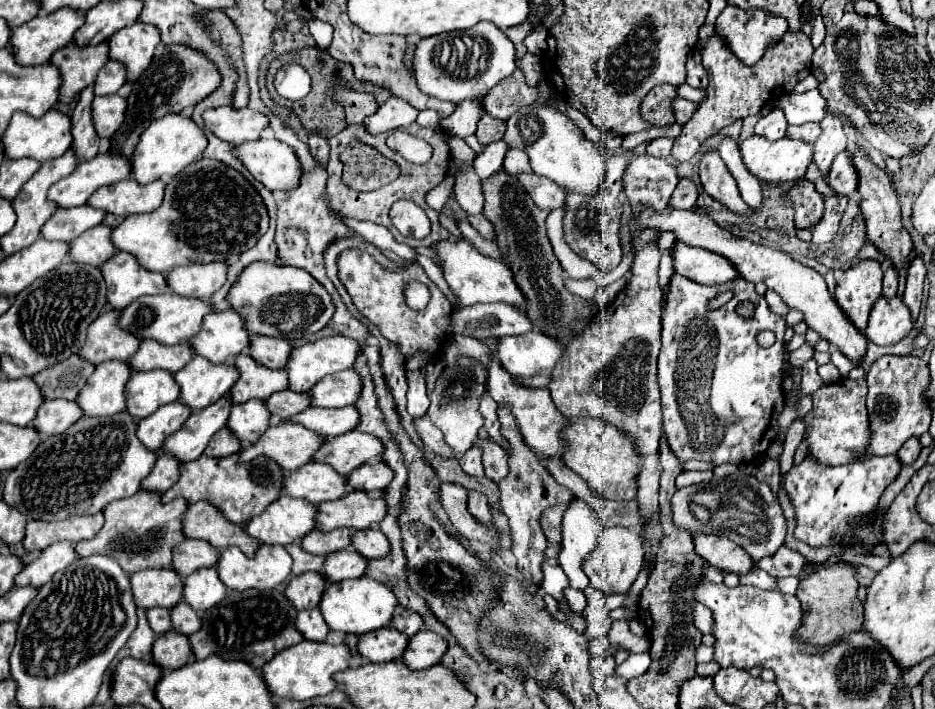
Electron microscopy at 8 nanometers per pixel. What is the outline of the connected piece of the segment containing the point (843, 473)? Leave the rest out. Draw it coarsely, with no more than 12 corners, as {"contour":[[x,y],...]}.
{"contour":[[894,455],[838,467],[812,459],[782,483],[796,537],[834,545],[896,479]]}

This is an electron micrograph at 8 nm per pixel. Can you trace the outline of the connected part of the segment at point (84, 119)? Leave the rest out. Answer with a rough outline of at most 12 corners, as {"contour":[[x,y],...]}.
{"contour":[[92,87],[80,93],[72,113],[72,151],[94,159],[98,135],[92,127]]}

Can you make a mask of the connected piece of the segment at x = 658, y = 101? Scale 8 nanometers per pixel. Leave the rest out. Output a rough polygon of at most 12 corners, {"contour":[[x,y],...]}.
{"contour":[[656,85],[640,103],[654,127],[674,125],[676,87]]}

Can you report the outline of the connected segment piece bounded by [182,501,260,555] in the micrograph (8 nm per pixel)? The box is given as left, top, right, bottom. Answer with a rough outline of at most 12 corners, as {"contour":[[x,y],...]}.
{"contour":[[204,501],[188,505],[184,537],[254,555],[256,539]]}

